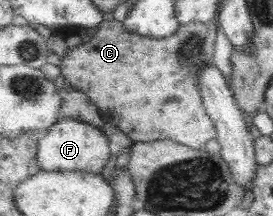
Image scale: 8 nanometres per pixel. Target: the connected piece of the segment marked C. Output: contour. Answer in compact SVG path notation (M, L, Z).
M215 20L185 23L170 37L155 38L130 31L123 21L104 21L96 27L97 31L91 40L68 49L59 66L61 75L67 83L84 91L92 103L99 107L106 121L118 127L133 143L171 139L202 150L208 141L218 137L216 124L206 111L202 90L198 86L200 71L214 63L216 27Z

